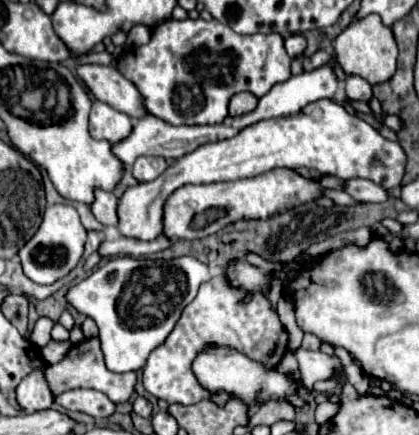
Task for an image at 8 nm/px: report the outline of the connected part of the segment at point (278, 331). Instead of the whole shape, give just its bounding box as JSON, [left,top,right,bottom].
[144,274,288,406]

